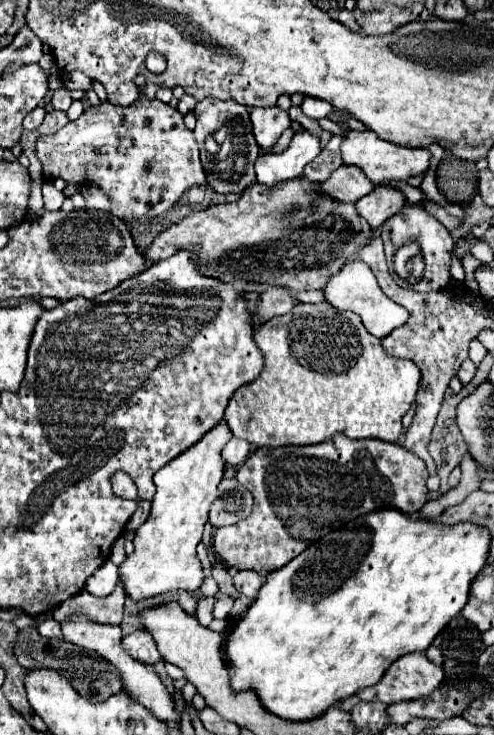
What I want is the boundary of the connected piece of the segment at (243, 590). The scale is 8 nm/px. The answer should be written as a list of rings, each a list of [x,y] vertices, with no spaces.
[[[242,570],[234,576],[234,586],[240,594],[248,596],[248,598],[256,598],[260,586],[264,584],[264,576],[256,574],[254,570]]]

